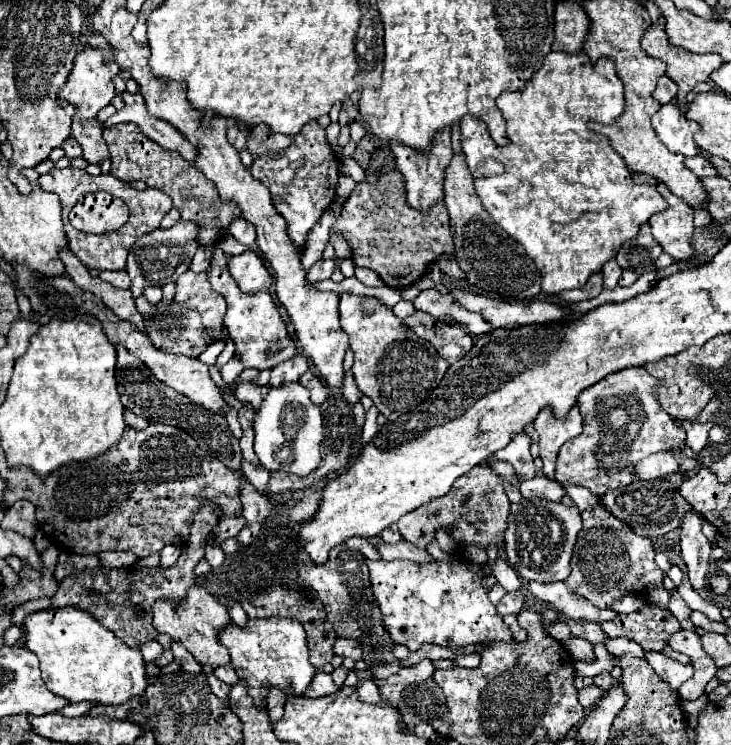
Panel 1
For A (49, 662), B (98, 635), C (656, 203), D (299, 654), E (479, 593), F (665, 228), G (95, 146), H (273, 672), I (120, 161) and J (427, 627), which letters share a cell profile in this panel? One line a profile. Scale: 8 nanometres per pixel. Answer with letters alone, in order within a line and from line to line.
A B
C
D H
E J
F
G
I

